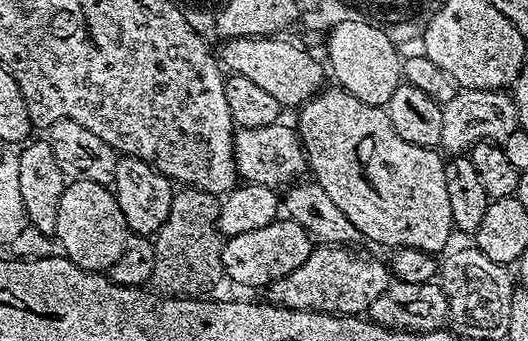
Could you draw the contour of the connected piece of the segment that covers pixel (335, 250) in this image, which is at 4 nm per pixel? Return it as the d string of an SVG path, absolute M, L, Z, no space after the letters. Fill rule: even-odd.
M318 244L291 271L291 275L283 275L283 279L275 279L267 286L268 304L281 305L285 309L305 309L309 313L332 313L334 315L361 315L368 310L369 305L383 293L391 280L389 266L384 260L381 261L364 261L361 257L353 254L354 250L349 247L340 245L323 245Z

